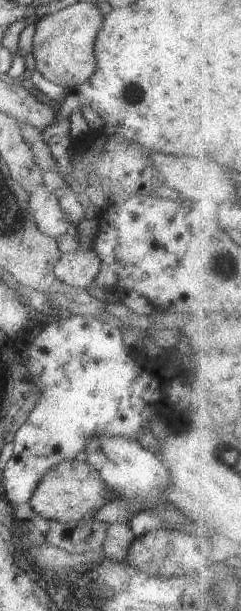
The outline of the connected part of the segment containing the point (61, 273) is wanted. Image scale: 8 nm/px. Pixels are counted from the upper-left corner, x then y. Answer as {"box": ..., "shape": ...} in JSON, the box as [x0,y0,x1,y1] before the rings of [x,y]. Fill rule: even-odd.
{"box":[55,248,100,289],"shape":[[[79,248],[70,253],[61,253],[55,266],[55,275],[64,284],[88,289],[100,270],[100,258],[94,249],[86,251]]]}

